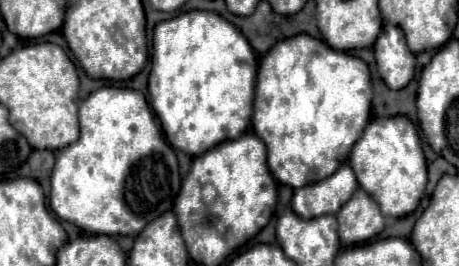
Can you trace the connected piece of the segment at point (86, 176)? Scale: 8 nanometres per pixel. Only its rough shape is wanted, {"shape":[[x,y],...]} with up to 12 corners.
{"shape":[[104,86],[56,152],[50,208],[136,236],[172,210],[178,160],[146,96]]}

